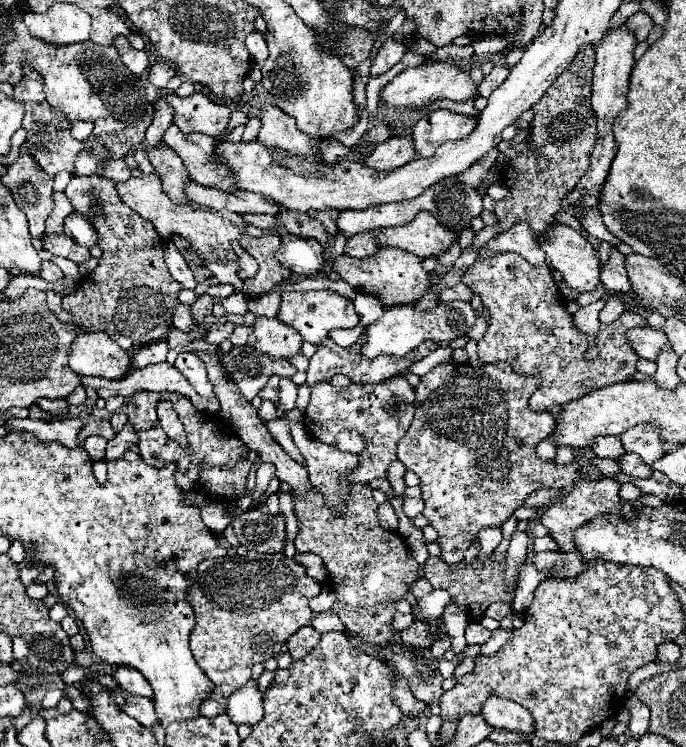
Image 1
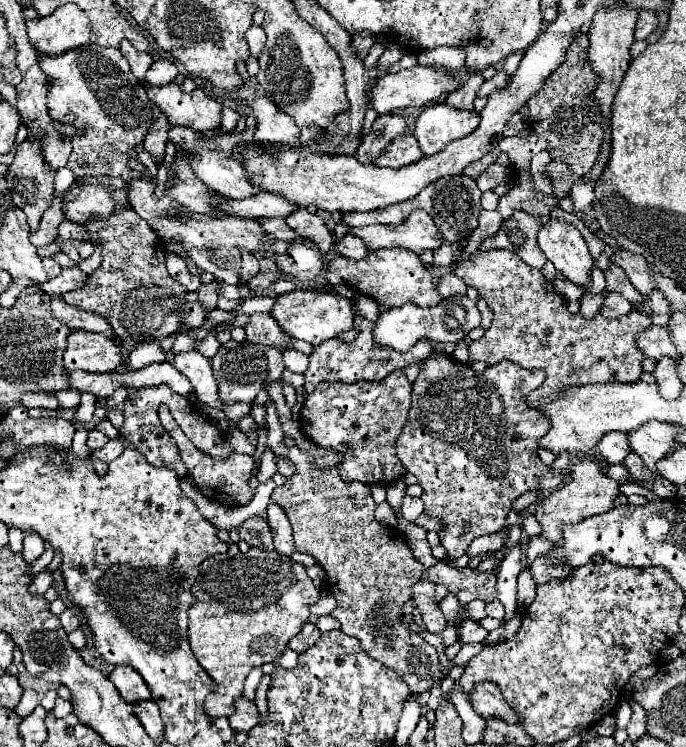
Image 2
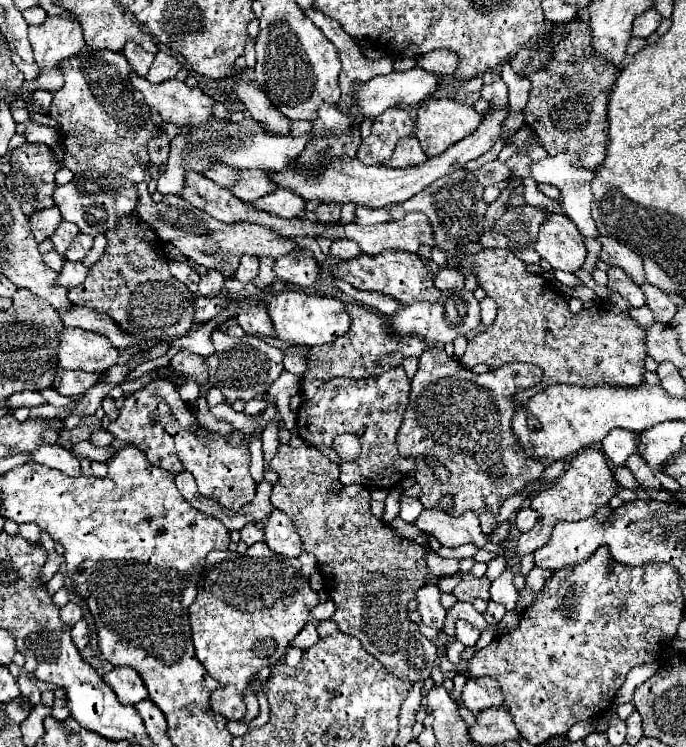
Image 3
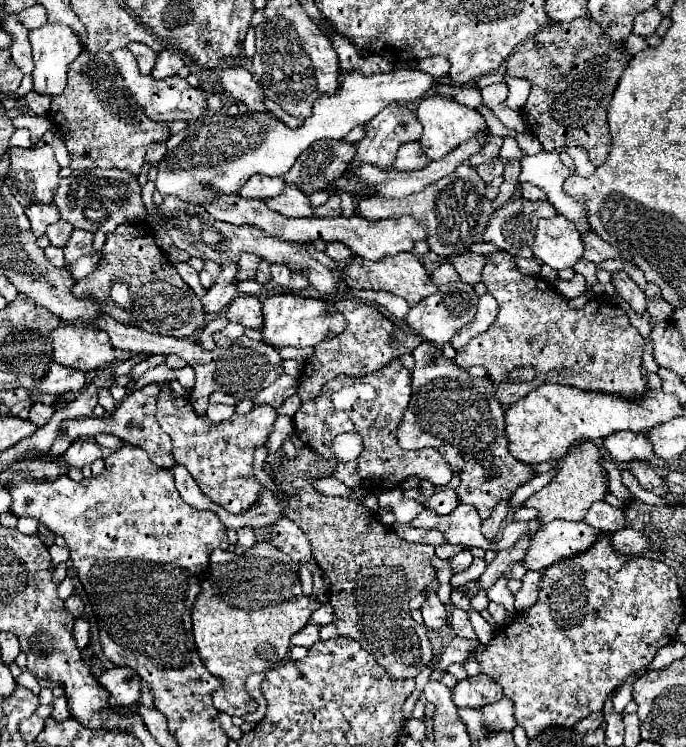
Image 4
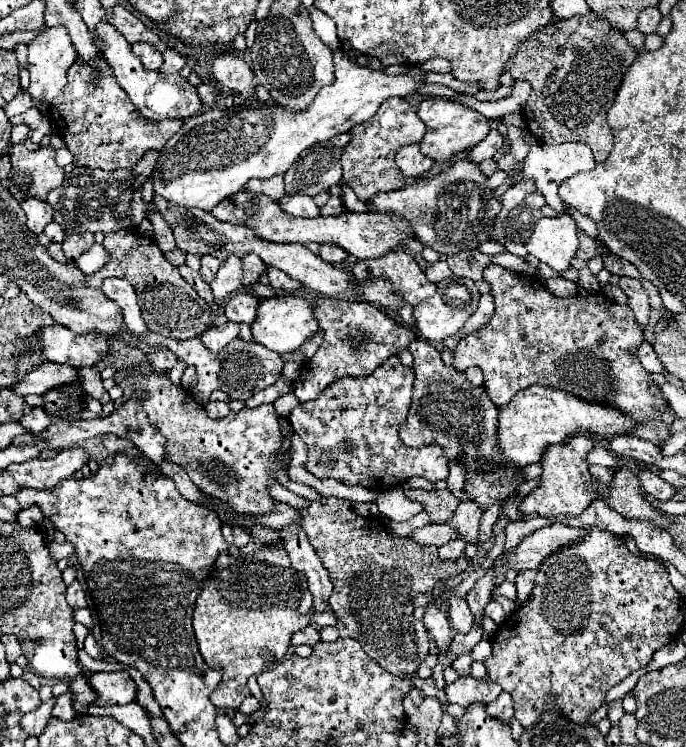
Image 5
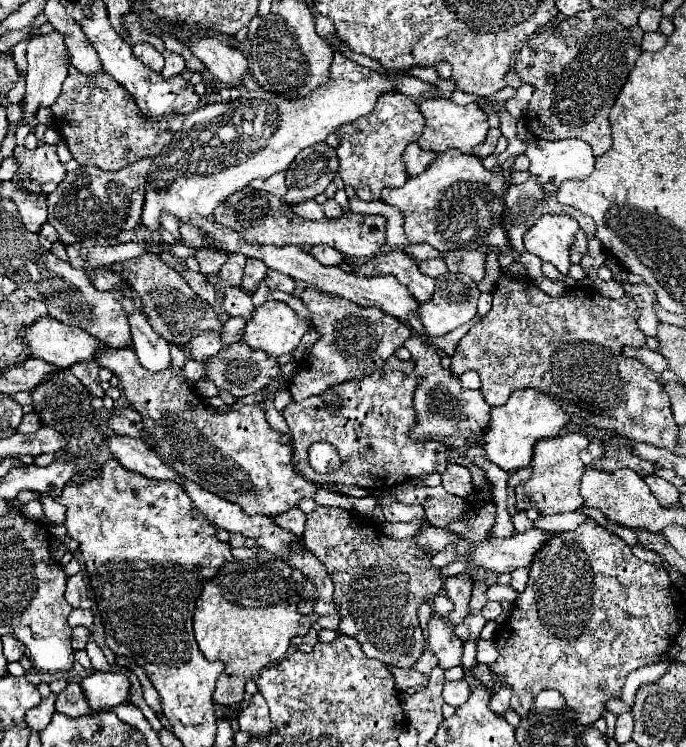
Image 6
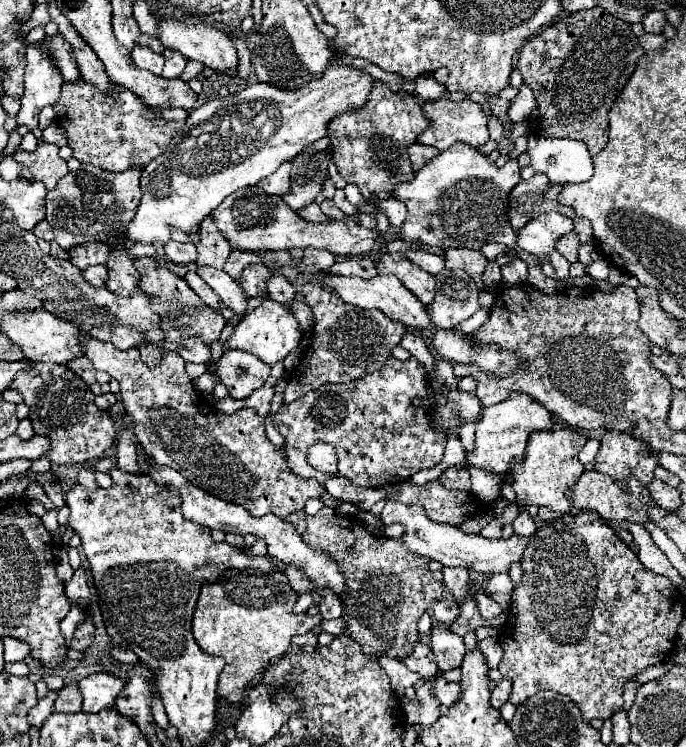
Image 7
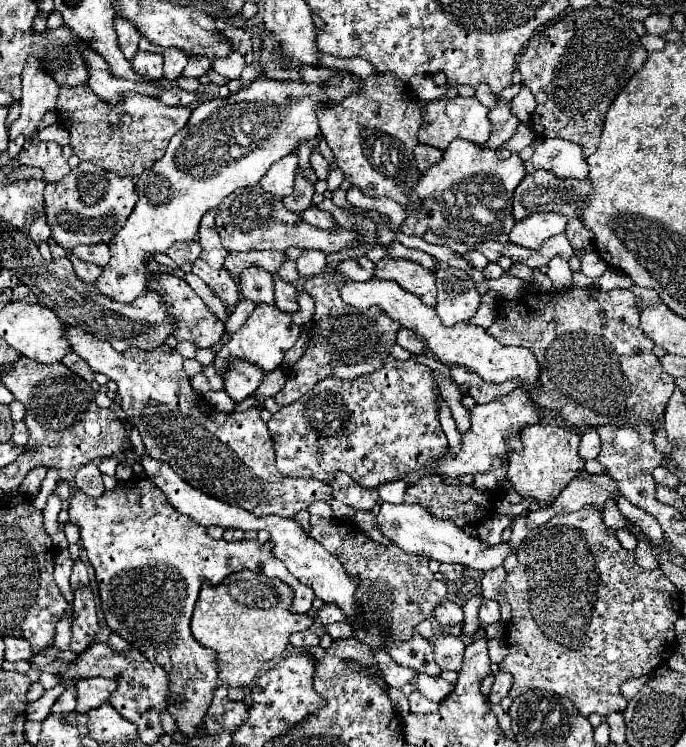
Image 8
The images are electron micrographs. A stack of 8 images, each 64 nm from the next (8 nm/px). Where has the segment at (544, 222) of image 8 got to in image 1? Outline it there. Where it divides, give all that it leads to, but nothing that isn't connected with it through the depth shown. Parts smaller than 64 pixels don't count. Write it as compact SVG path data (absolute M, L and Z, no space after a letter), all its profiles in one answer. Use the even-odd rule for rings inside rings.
M556 226L550 232L550 240L542 244L542 250L546 252L548 264L562 272L564 282L576 290L576 292L592 292L598 284L600 284L600 256L594 250L594 246L576 230L572 230L570 226Z

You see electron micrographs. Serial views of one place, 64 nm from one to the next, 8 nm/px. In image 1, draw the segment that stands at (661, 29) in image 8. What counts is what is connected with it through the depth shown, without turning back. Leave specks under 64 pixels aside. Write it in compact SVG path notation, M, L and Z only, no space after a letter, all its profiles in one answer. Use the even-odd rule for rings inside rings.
M636 12L634 16L630 16L630 18L626 20L626 26L628 26L630 32L634 32L636 42L642 42L642 40L646 40L646 36L650 34L654 22L652 22L652 18L650 18L648 14L644 14L644 12Z

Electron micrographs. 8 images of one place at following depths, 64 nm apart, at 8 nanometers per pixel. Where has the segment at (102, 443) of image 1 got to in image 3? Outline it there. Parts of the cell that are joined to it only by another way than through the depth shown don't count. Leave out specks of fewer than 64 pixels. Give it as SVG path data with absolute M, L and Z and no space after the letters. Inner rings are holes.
M96 428L96 430L90 434L90 442L92 442L94 446L110 446L110 444L114 444L116 440L112 438L110 432L102 432L102 430Z

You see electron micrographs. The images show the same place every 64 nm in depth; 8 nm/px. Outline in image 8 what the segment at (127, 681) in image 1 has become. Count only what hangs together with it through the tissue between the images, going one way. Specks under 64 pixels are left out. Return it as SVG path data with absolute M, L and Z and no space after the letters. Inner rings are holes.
M82 678L76 682L78 688L78 706L76 712L88 712L92 708L100 708L110 700L112 690L116 690L116 680L110 678Z

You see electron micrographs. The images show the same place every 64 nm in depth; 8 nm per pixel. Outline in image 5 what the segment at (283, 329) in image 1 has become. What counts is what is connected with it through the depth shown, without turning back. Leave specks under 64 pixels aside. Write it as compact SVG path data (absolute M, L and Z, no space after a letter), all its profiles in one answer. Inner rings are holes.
M236 292L234 296L228 298L228 302L224 306L224 314L230 322L252 324L252 320L256 320L258 302L260 300L250 292Z

